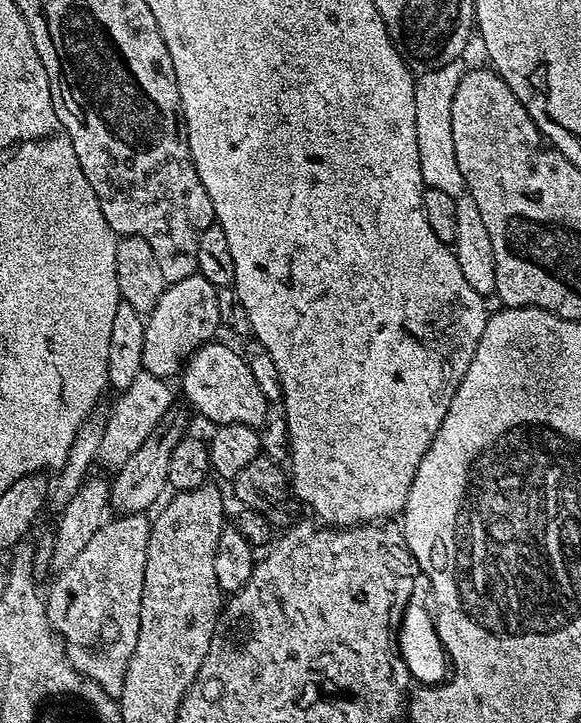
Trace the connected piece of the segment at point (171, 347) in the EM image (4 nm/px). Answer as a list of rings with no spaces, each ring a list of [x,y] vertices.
[[[198,274],[165,287],[162,298],[158,298],[158,306],[147,313],[144,322],[143,371],[161,378],[175,377],[183,369],[188,357],[203,344],[209,343],[216,331],[221,331],[216,289]]]

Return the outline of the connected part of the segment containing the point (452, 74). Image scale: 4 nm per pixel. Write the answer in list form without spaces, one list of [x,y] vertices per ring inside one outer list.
[[[463,59],[444,66],[421,71],[415,77],[414,126],[418,130],[418,162],[422,166],[425,188],[443,190],[445,194],[459,196],[465,191],[462,170],[458,170],[458,158],[454,154],[454,129],[450,127],[450,108],[454,90],[464,77],[466,64]]]

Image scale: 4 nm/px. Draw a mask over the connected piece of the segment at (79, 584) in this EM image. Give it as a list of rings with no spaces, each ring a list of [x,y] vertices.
[[[144,514],[112,519],[101,524],[70,566],[59,569],[60,577],[46,592],[44,605],[48,622],[60,637],[76,673],[102,686],[108,696],[119,698],[138,642],[150,520]]]

